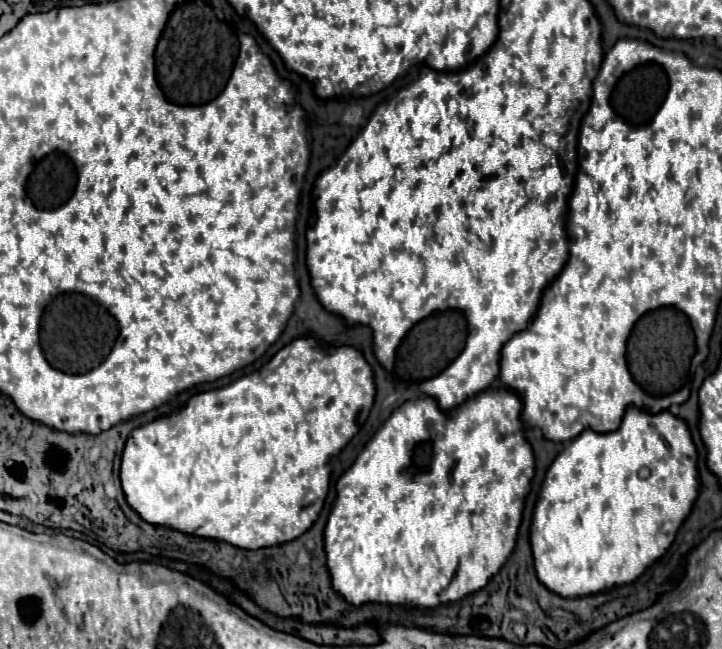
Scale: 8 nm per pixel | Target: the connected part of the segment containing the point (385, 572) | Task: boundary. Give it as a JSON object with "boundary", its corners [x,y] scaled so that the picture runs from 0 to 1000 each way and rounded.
{"boundary":[[[677,596],[661,606],[658,612],[650,612],[633,630],[625,630],[619,636],[608,630],[600,612],[561,618],[553,630],[544,633],[544,639],[528,658],[528,664],[506,686],[492,713],[467,741],[467,772],[450,812],[450,852],[453,852],[453,874],[461,892],[461,908],[489,932],[519,926],[519,929],[553,929],[575,935],[605,935],[611,929],[627,929],[669,908],[675,895],[694,877],[694,871],[713,843],[724,794],[724,775],[735,753],[738,732],[741,732],[741,701],[733,680],[724,670],[722,615],[708,599]]]}

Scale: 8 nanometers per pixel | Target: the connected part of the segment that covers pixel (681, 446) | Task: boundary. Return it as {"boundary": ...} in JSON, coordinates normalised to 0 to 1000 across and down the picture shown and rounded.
{"boundary":[[[871,627],[857,661],[827,667],[810,661],[763,713],[738,787],[735,843],[747,895],[777,920],[830,914],[882,892],[932,837],[968,757],[965,692],[952,652],[929,633],[899,636]]]}

